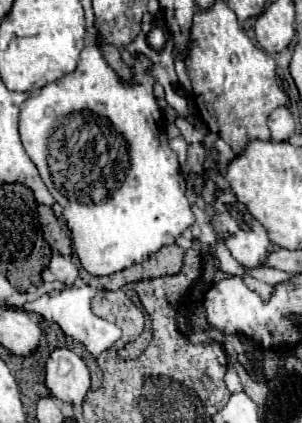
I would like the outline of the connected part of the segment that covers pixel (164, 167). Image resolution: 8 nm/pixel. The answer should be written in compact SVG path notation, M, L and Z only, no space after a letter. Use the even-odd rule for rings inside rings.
M85 46L73 74L67 74L65 78L47 84L21 104L21 142L33 164L39 168L39 174L53 194L55 202L63 206L63 216L71 230L75 252L81 260L81 266L93 276L111 276L133 264L145 262L163 246L175 244L175 240L195 224L193 210L185 196L185 178L181 176L179 158L167 142L165 122L153 94L155 78L151 74L151 60L145 54L137 56L135 86L125 86L103 60L99 46ZM97 116L109 120L107 142L103 140L101 146L105 148L107 156L107 180L95 180L95 162L101 162L103 156L97 156L97 150L91 150L93 146L89 146L89 142L95 142L97 146Z

